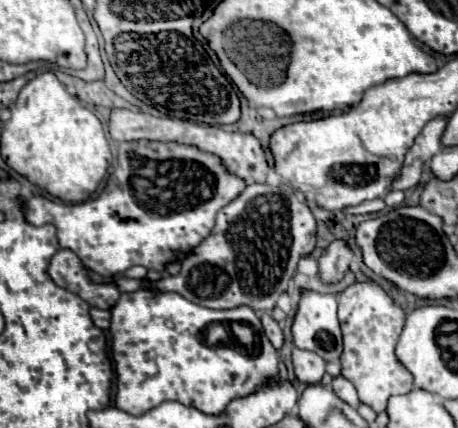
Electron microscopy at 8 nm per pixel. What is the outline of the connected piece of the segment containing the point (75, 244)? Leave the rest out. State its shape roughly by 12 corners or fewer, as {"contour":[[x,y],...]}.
{"contour":[[178,143],[118,145],[84,203],[22,197],[101,276],[164,271],[246,183]]}

